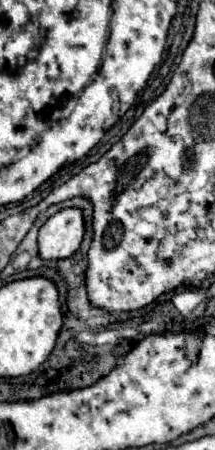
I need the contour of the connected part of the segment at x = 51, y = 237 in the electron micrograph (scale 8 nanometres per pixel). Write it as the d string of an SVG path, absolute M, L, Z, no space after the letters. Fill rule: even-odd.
M67 208L53 214L39 228L39 256L43 260L63 260L69 258L81 244L85 234L83 214L77 208Z

